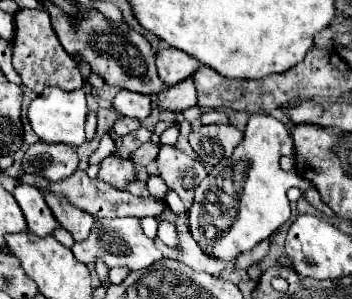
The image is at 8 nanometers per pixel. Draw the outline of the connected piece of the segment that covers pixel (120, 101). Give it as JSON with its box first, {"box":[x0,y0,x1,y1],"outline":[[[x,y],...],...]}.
{"box":[113,90,151,120],"outline":[[[119,90],[119,94],[113,100],[113,108],[129,118],[143,120],[151,114],[151,98],[143,94],[133,94],[127,90]]]}

